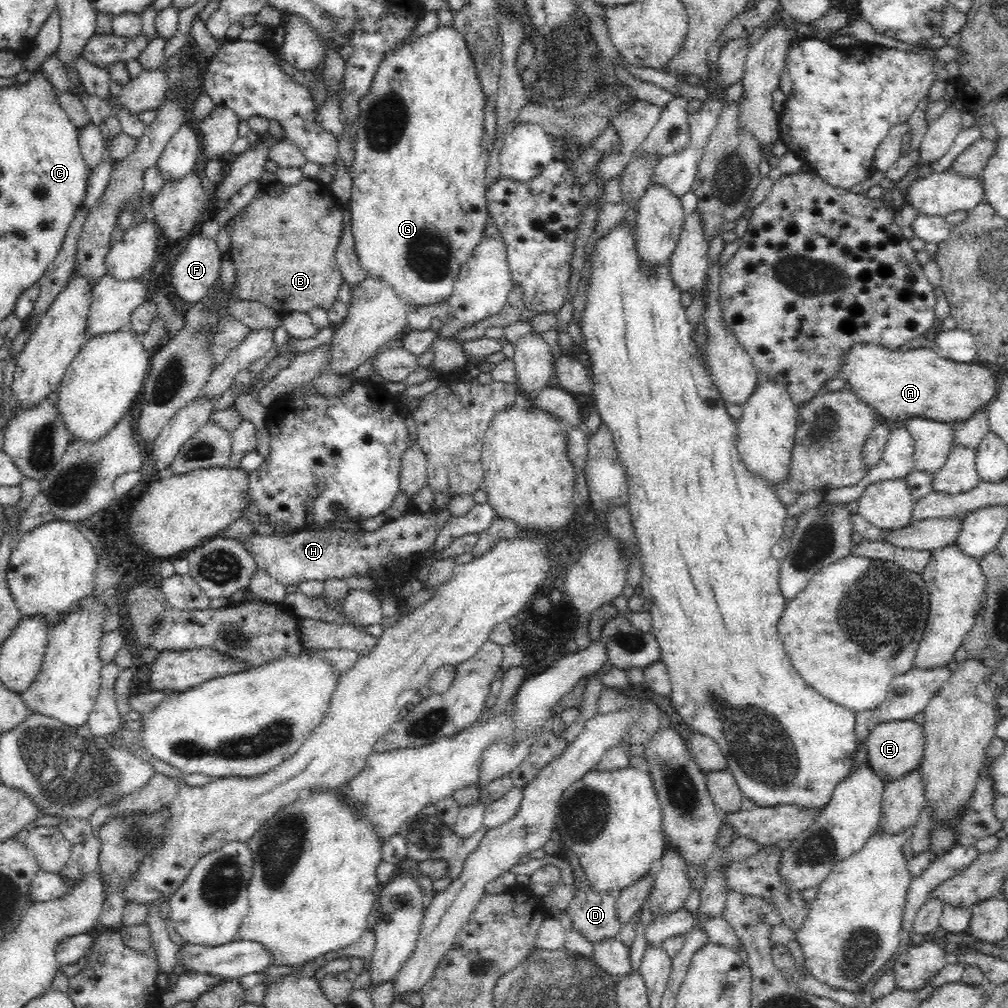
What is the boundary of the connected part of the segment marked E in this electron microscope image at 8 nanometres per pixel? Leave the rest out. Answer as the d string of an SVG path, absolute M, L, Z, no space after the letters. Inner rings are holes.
M893 720L877 724L865 740L867 763L882 780L899 779L920 766L924 758L926 735L924 727L910 720Z

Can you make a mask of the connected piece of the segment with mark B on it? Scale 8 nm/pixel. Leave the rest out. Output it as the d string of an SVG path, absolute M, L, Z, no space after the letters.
M303 178L300 183L292 186L284 185L279 181L262 183L258 194L256 194L254 200L247 206L247 215L233 228L230 236L231 244L228 252L232 255L232 259L234 259L236 267L238 267L238 284L236 284L238 300L258 300L258 302L265 304L270 309L276 308L278 312L284 314L292 311L306 313L318 304L329 308L334 303L334 298L338 296L339 286L343 281L340 265L338 265L335 257L338 239L342 230L342 213L343 207L331 193L331 187L321 183L319 180Z

